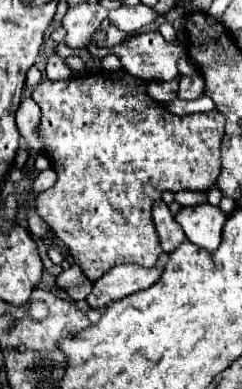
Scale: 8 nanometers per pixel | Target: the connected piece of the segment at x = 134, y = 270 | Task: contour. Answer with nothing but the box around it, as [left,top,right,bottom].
[88,264,162,308]

